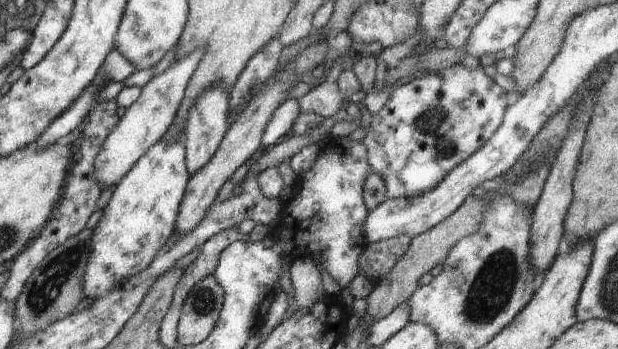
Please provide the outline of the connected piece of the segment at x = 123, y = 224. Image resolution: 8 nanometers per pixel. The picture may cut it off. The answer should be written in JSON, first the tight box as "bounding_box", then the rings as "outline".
{"bounding_box":[81,140,190,303],"outline":[[[163,140],[151,146],[132,167],[132,170],[124,175],[124,178],[115,186],[112,197],[107,206],[104,207],[100,220],[93,228],[91,253],[81,280],[85,303],[94,302],[103,297],[118,283],[150,266],[162,245],[171,238],[175,230],[179,204],[183,199],[190,177],[186,168],[184,143],[166,144]]]}

